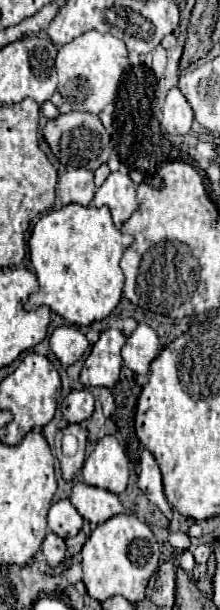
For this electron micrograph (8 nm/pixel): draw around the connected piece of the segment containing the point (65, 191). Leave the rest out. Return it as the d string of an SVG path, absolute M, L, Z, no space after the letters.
M70 170L58 178L58 194L64 206L80 204L88 206L94 198L94 174L90 170Z

